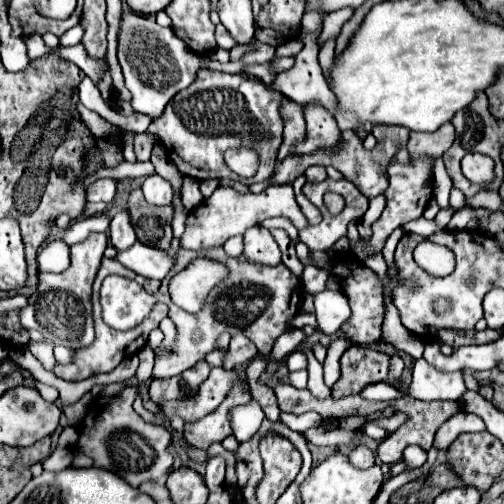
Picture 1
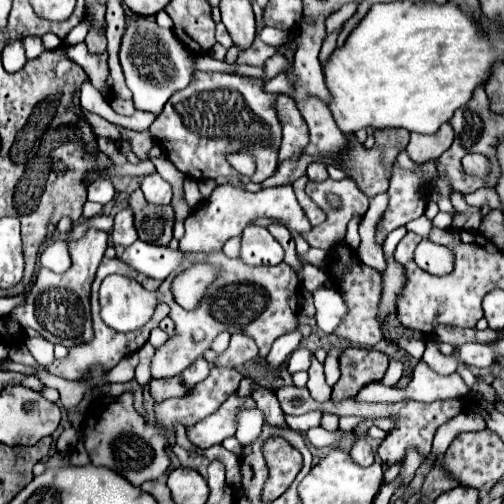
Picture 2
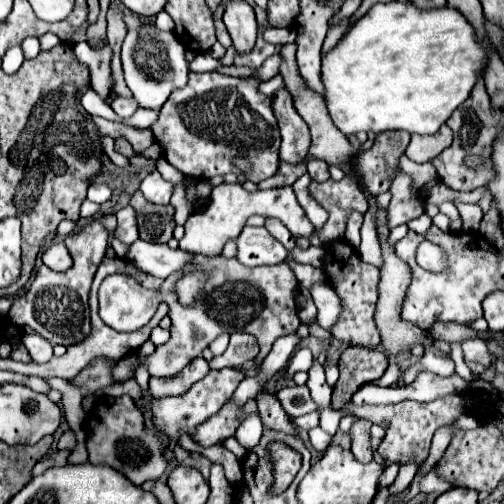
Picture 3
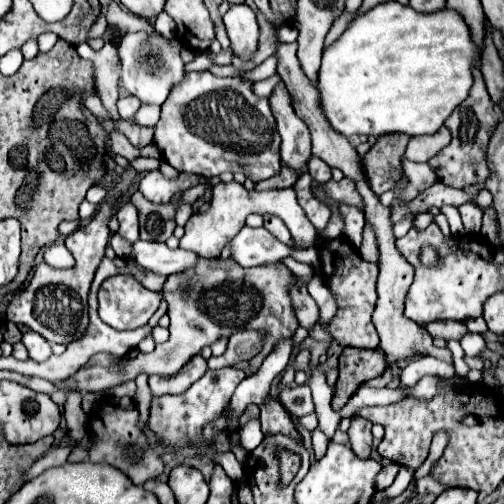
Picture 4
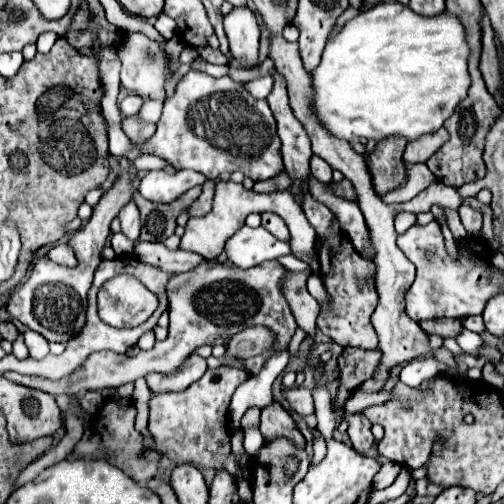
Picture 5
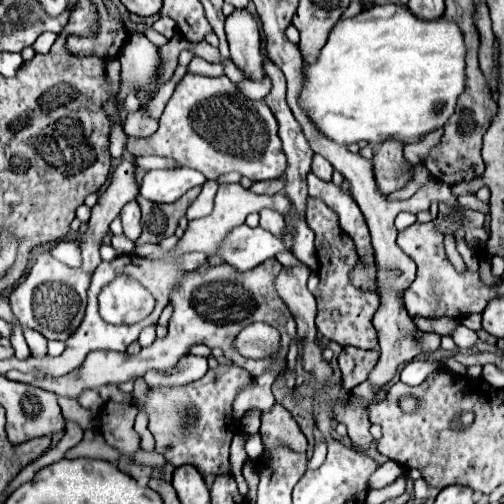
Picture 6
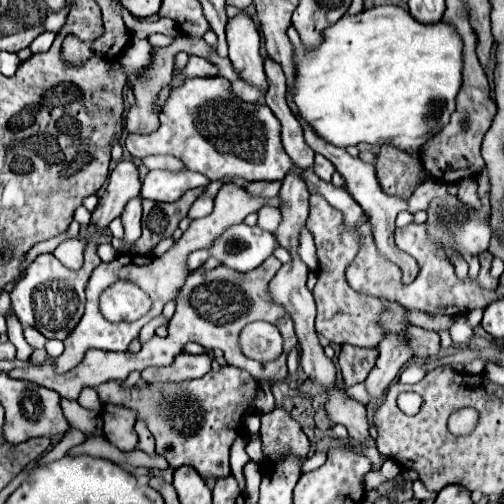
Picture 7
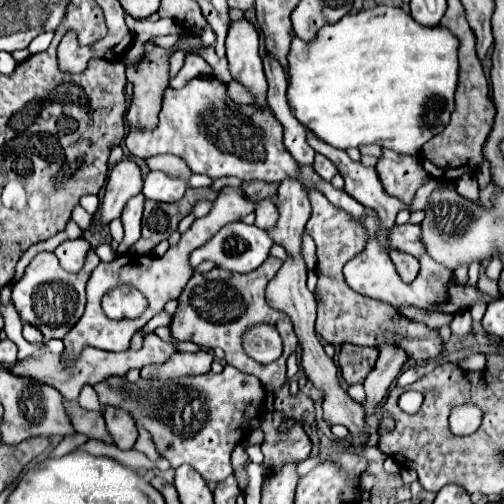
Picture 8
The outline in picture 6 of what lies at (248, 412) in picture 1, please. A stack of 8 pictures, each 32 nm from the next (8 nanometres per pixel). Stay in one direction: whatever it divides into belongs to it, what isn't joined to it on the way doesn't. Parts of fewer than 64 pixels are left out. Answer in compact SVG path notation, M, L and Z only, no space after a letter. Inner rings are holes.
M248 434L246 438L246 452L252 460L258 460L264 452L264 446L262 446L262 440L260 440L260 434Z

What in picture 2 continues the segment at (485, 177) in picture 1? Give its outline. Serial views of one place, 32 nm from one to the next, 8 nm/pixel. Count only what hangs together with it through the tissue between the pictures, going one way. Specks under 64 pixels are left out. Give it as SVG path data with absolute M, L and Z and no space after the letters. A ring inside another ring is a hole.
M468 154L468 156L464 156L462 166L472 176L486 176L486 172L488 172L488 158L480 156L480 154Z

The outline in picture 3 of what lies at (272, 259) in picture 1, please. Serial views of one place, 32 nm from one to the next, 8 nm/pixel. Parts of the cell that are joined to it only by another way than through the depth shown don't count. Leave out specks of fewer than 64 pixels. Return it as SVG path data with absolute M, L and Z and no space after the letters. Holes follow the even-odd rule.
M244 226L244 230L236 238L236 258L244 266L278 264L284 262L286 256L288 250L266 228Z

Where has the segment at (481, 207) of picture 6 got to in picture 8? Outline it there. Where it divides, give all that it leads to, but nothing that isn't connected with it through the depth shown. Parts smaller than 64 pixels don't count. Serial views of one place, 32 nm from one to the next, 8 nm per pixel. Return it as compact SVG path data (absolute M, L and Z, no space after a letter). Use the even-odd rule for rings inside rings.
M465 174L455 181L457 192L464 198L478 202L479 185L474 175Z

